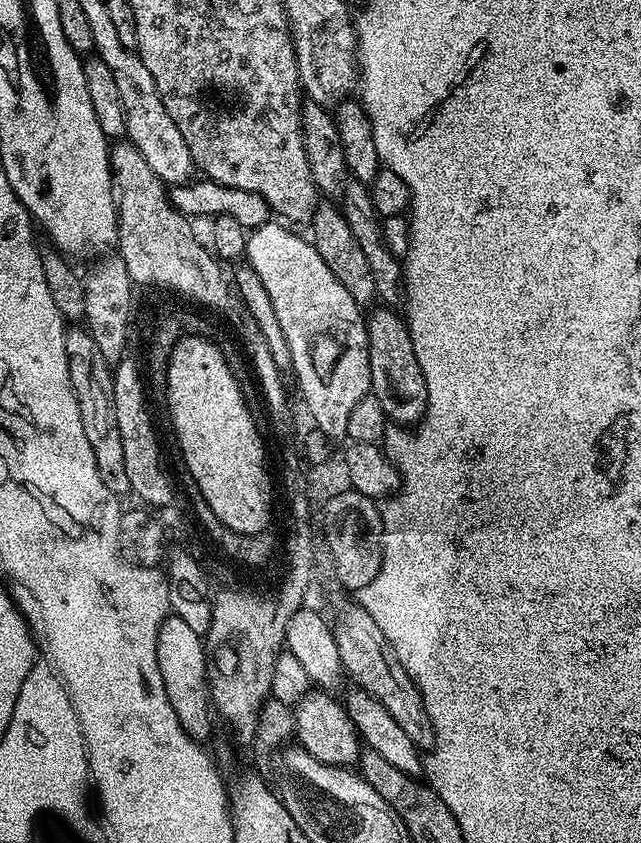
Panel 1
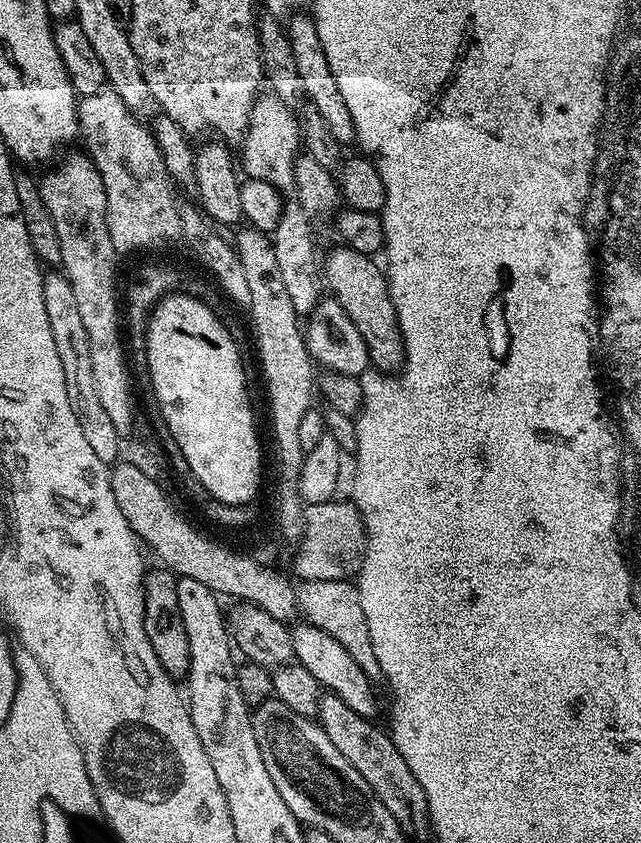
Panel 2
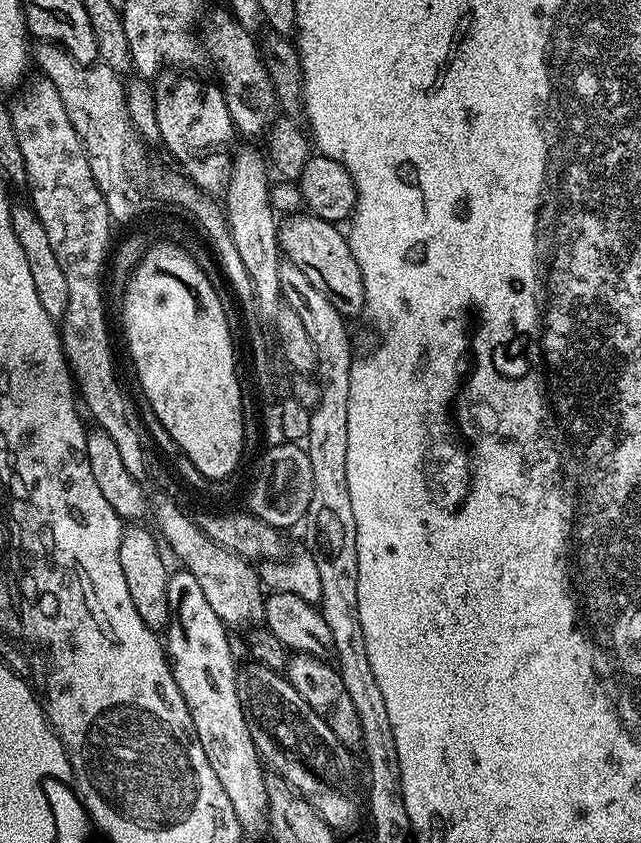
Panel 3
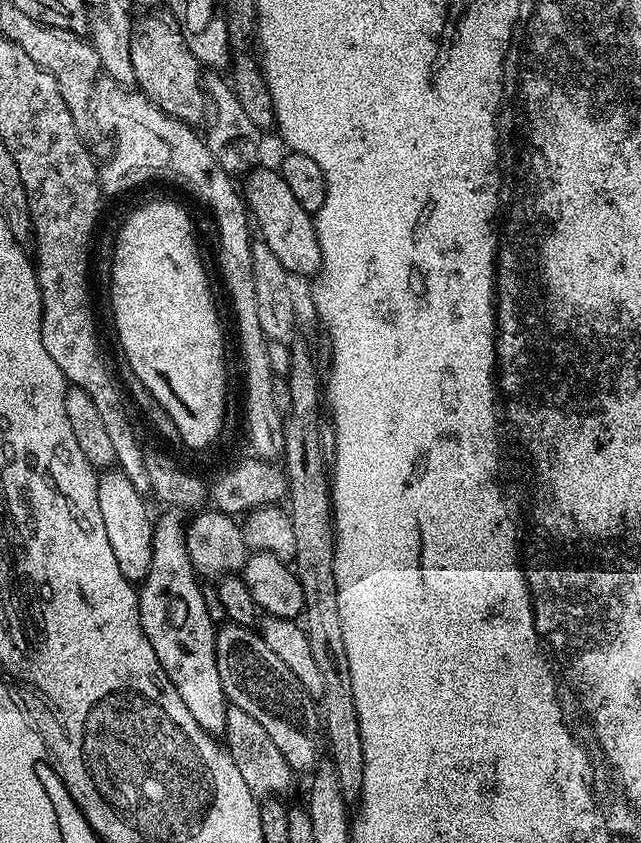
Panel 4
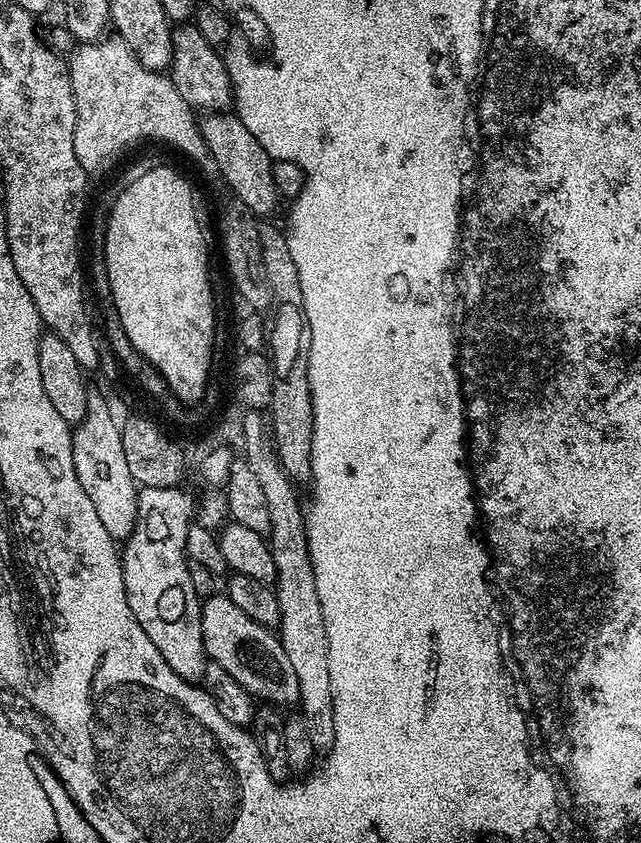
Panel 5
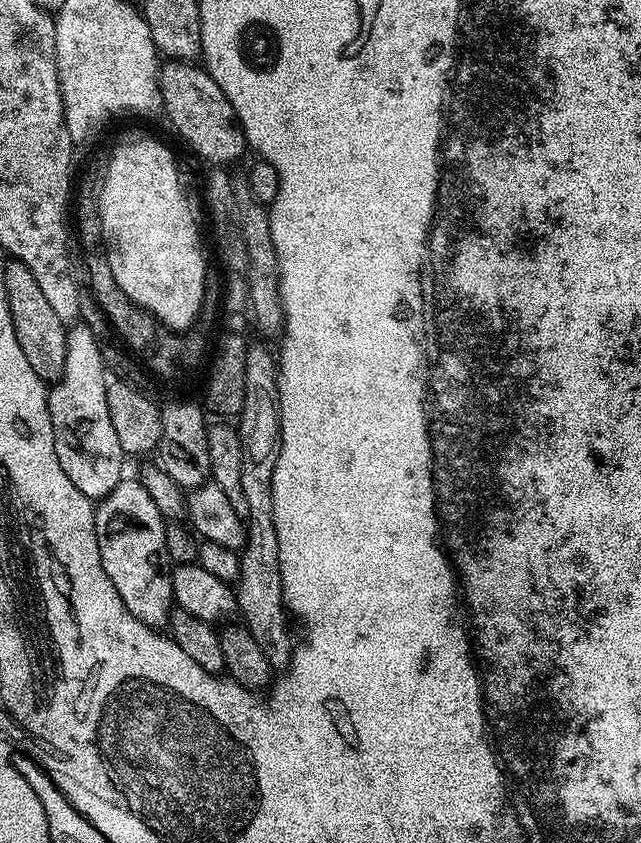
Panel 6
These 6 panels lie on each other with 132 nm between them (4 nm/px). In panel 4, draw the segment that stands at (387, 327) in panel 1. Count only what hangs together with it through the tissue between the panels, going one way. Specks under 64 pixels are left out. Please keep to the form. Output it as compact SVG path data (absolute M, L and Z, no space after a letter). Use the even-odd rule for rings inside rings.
M253 167L243 177L244 184L242 180L242 195L254 221L255 231L286 270L305 278L315 277L320 271L321 250L318 246L313 213L302 210L301 204L290 191L290 186L282 182L279 171L275 167L260 167Z

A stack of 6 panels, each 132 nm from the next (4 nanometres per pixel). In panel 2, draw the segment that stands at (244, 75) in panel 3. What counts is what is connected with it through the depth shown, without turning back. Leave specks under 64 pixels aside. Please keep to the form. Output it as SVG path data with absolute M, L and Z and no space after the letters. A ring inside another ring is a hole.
M271 94L257 96L252 104L248 128L244 131L240 146L238 164L247 179L270 182L270 186L274 186L285 198L293 195L294 168L302 152L300 121L293 108L286 106L279 98Z

